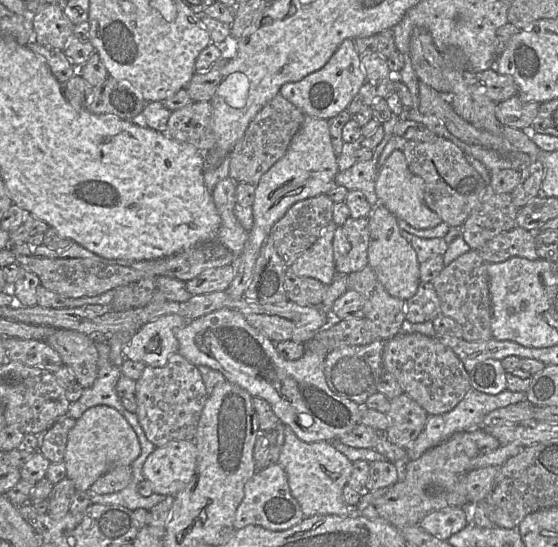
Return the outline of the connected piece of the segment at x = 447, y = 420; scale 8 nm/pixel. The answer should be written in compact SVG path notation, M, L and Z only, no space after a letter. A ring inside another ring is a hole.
M471 388L458 405L451 411L438 415L429 415L425 427L415 441L405 450L410 460L419 458L429 449L437 446L456 433L473 432L481 428L482 422L490 412L525 400L527 392L514 392L508 389L496 395L490 395Z

